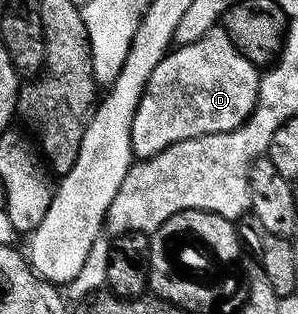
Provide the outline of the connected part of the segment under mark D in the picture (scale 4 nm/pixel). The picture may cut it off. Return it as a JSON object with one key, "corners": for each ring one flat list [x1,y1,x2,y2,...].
{"corners":[[220,25,212,27,201,39,190,45,169,50,158,61,154,73,146,76,146,82,148,84,145,85,144,92,139,92,138,109,132,122,132,154,140,159,148,159,162,149,190,137,235,131,252,116,256,99,260,96,260,75,256,64,238,53,238,49]]}

